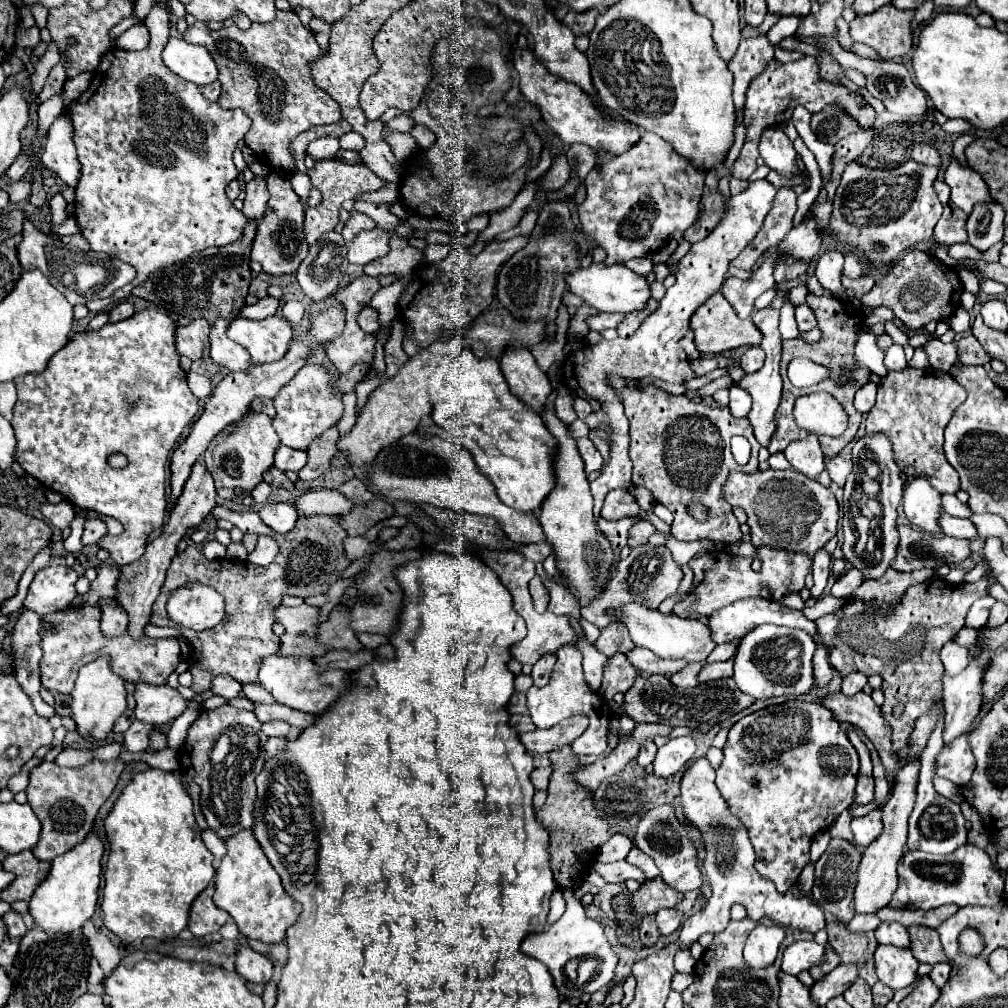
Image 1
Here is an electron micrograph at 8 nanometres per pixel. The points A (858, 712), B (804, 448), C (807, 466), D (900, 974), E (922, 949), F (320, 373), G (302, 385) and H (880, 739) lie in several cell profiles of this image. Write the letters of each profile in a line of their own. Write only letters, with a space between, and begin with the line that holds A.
A H
B C
D
E
F G

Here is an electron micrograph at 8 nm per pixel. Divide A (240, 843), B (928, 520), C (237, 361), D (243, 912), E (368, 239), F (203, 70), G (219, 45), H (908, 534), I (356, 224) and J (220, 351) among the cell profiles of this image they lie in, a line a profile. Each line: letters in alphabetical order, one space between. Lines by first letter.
A D
B
C J
E
F
G
H
I

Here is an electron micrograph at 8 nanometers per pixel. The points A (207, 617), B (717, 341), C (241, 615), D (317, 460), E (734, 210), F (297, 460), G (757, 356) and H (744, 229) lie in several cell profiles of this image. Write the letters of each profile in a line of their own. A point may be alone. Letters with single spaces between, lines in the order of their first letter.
A
B
C
D
E H
F
G

